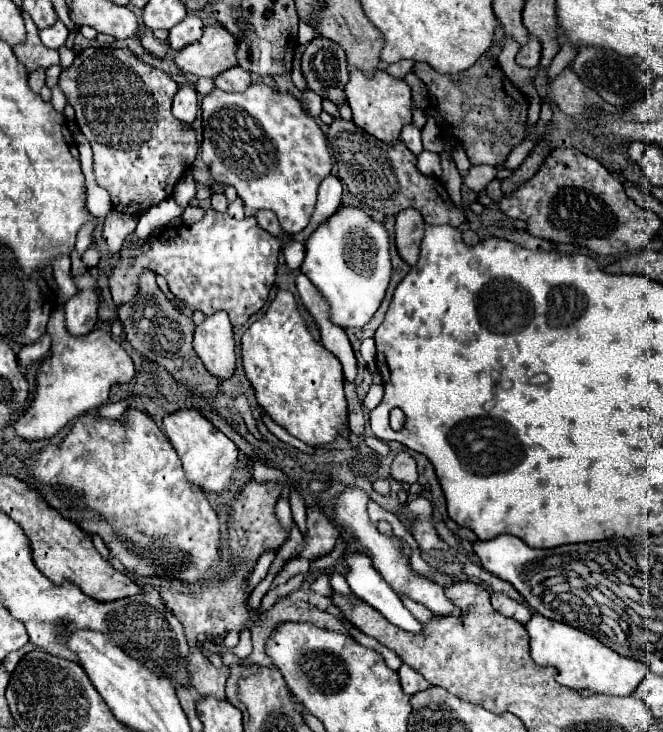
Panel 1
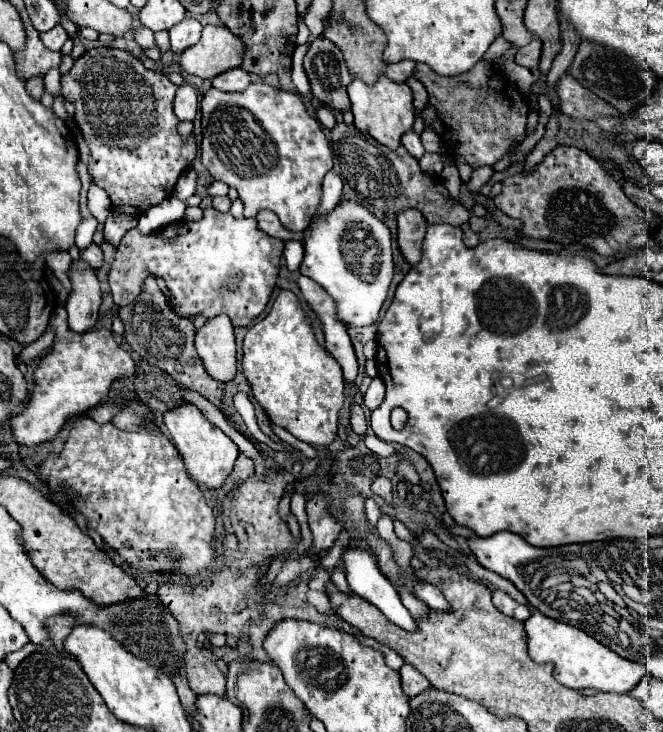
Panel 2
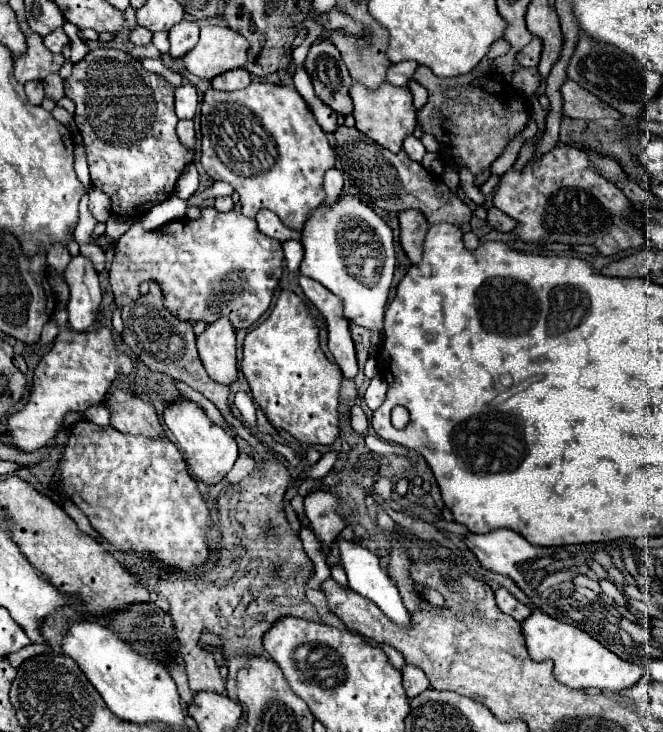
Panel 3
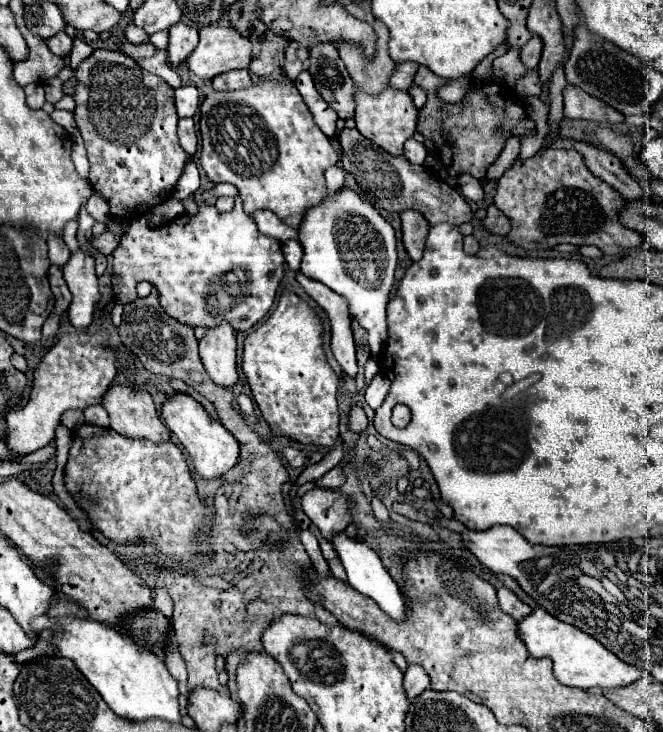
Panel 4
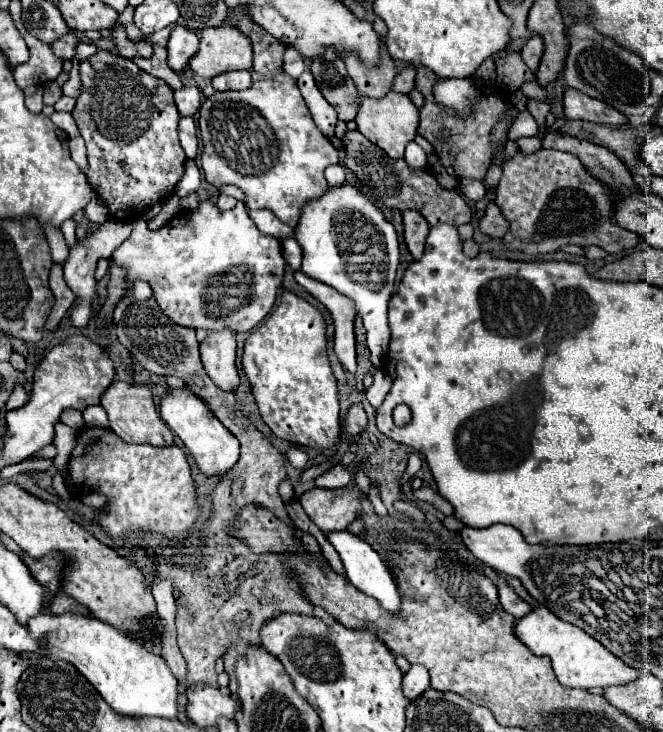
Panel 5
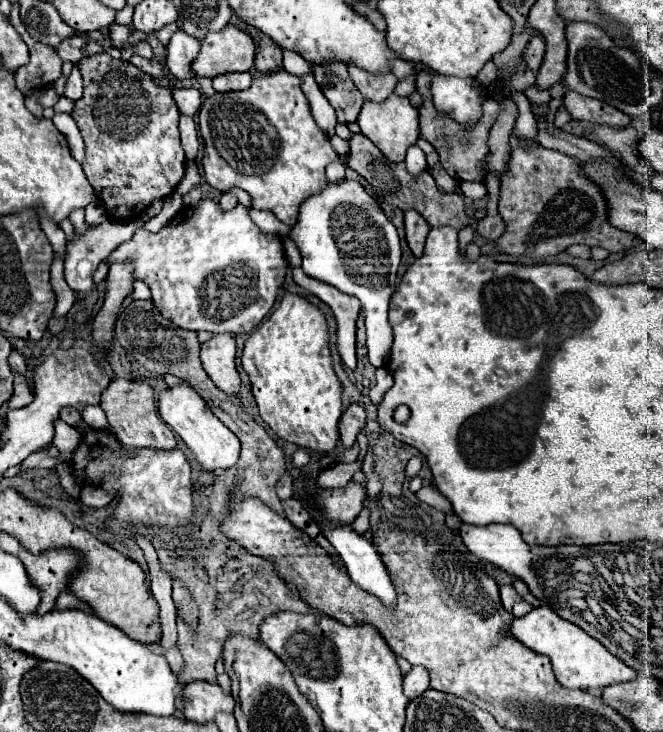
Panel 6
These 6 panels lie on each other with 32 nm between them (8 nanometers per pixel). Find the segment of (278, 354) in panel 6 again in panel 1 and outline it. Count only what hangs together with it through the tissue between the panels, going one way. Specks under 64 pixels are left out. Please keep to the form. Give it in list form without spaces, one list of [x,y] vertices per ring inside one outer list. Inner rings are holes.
[[[280,290],[266,314],[244,332],[242,364],[258,404],[278,426],[310,446],[330,444],[338,436],[348,408],[342,366],[312,338],[292,292]]]

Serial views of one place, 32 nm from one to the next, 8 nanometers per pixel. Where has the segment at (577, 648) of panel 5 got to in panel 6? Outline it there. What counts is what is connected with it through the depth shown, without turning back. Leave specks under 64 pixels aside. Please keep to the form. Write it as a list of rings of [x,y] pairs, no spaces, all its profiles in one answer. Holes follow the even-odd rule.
[[[538,606],[532,608],[526,616],[514,618],[508,632],[534,652],[546,654],[552,662],[552,670],[558,684],[564,688],[580,688],[580,690],[588,690],[592,686],[606,688],[610,684],[628,682],[638,676],[636,670],[628,668],[622,660],[610,654],[598,640],[588,636],[580,626],[560,618],[550,606]]]

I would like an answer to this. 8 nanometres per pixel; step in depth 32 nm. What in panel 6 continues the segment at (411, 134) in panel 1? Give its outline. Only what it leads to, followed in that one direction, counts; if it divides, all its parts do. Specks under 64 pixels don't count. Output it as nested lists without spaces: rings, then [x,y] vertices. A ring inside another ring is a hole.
[[[412,146],[406,154],[406,168],[412,176],[420,176],[422,172],[426,172],[426,156],[418,146]]]

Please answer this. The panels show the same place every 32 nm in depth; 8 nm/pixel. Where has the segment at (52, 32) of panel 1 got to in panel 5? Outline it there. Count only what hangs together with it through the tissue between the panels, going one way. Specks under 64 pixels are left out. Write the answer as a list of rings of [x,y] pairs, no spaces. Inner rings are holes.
[[[68,34],[68,36],[62,36],[56,44],[52,44],[52,50],[62,60],[74,60],[76,58],[76,46],[78,46],[78,42],[80,40],[74,34]]]

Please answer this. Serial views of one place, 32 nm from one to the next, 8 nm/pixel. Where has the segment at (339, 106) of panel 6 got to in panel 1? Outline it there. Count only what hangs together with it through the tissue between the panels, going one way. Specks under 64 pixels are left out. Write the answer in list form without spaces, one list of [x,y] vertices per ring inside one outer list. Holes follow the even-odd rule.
[[[316,36],[302,56],[302,72],[308,82],[308,88],[314,90],[322,100],[334,104],[344,104],[346,94],[344,86],[350,80],[346,54],[340,44]]]

